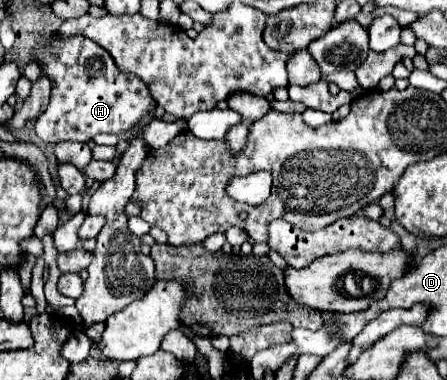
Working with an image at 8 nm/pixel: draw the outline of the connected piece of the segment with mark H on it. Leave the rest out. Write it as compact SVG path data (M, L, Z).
M48 39L36 45L36 57L44 61L44 71L54 83L48 109L36 119L36 135L42 141L90 141L96 133L118 135L130 131L152 107L144 81L132 77L132 73L120 73L108 51L90 39Z

